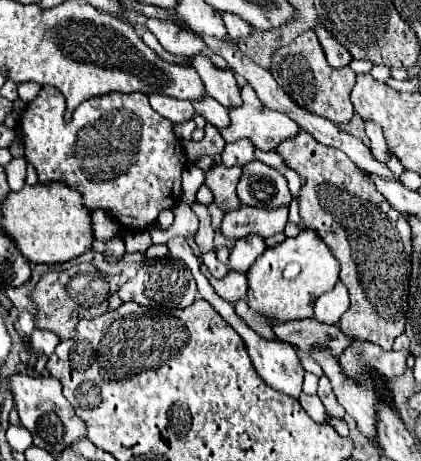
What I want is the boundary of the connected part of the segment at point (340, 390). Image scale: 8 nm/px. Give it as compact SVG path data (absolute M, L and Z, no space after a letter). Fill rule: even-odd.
M315 347L311 357L323 367L325 375L329 377L333 391L339 399L339 403L345 407L345 411L349 413L349 417L353 417L353 421L357 423L357 427L361 427L363 435L369 437L369 441L377 443L377 399L375 399L375 391L369 387L361 387L355 381L349 381L343 373L341 373L341 365L337 363L337 359L325 351L323 347Z

